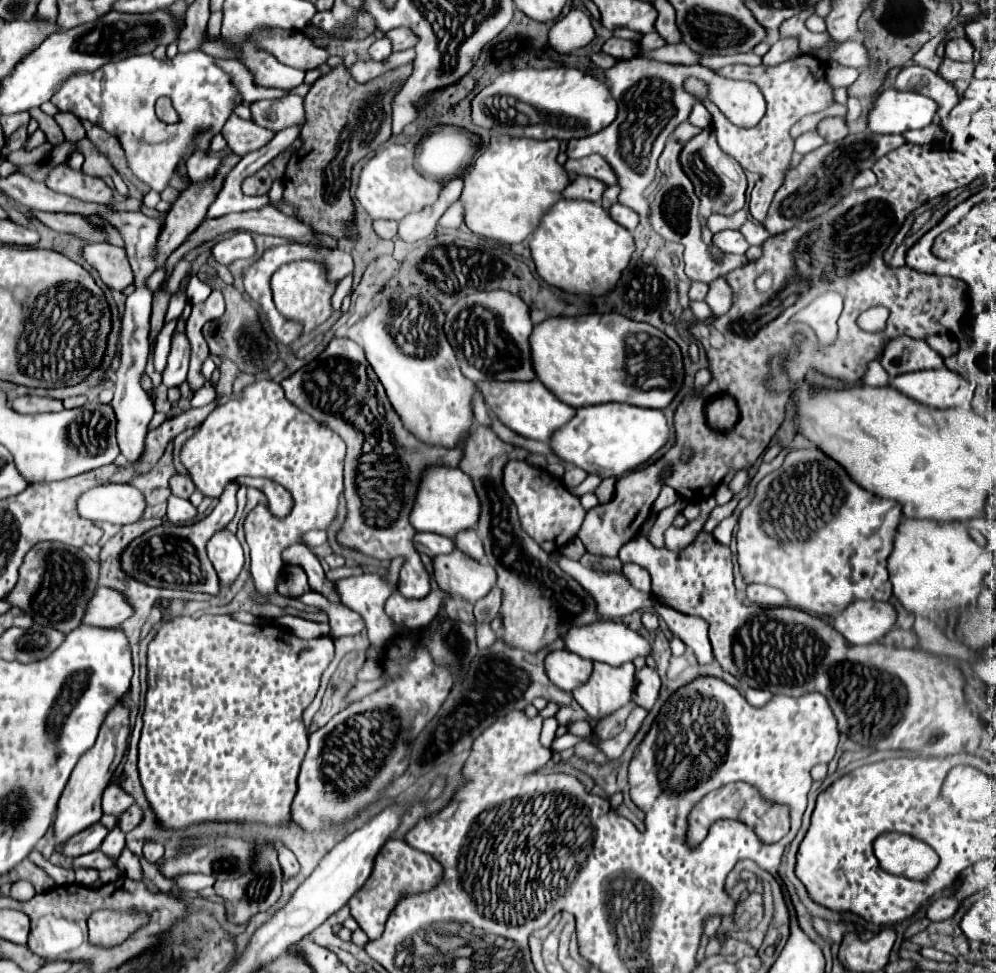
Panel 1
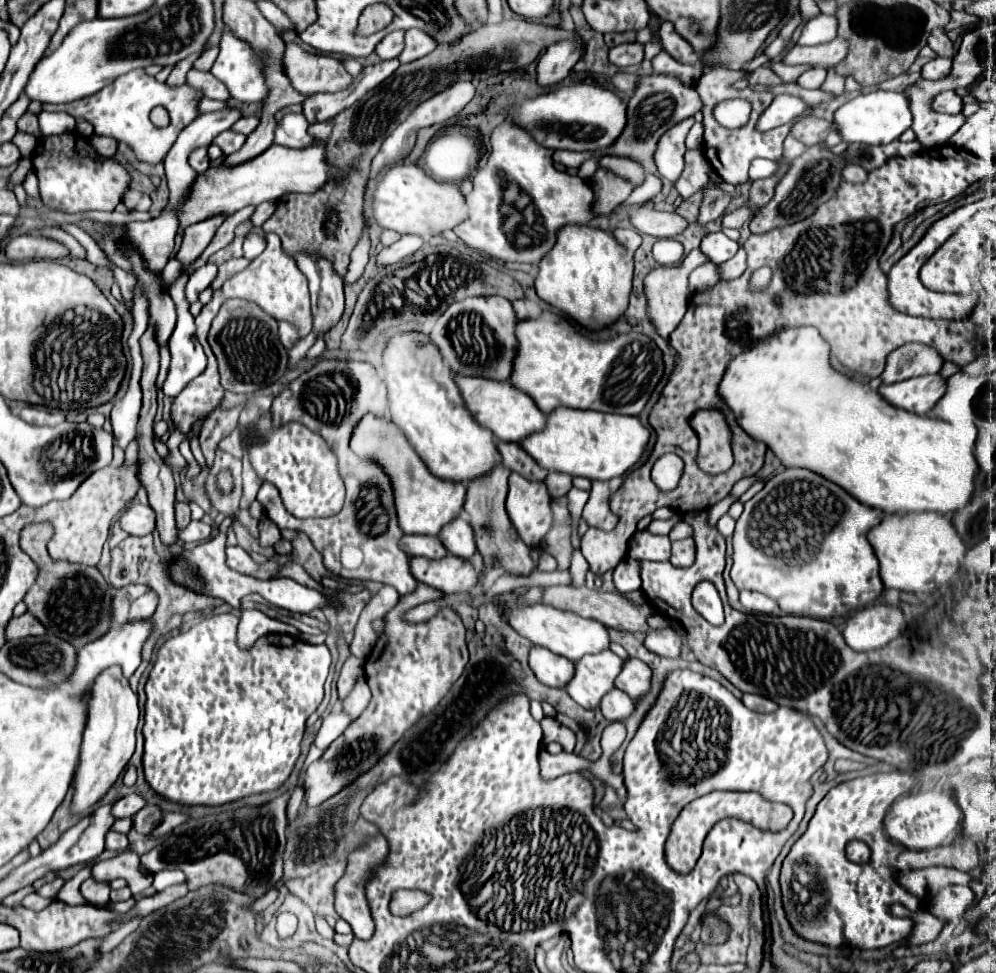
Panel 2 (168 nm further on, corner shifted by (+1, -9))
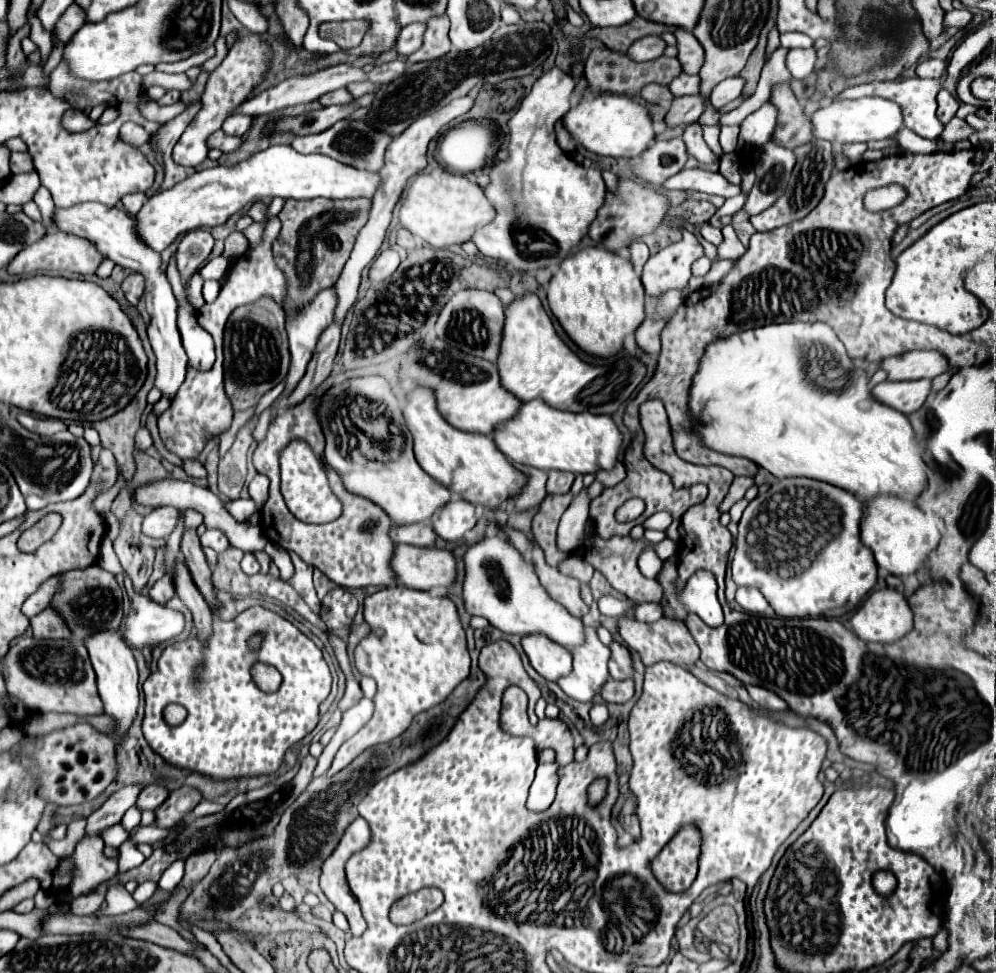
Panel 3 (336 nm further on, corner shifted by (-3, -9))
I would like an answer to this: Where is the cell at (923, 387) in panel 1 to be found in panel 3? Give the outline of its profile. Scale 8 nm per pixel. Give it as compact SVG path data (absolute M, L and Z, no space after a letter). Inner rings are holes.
M930 379L898 381L898 383L882 381L872 389L872 395L880 403L884 403L904 415L910 415L916 409L920 409L924 405L926 397L930 395Z

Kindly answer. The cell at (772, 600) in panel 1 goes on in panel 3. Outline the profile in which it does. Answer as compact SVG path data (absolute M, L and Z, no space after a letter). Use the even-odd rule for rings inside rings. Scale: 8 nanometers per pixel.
M738 587L736 603L748 613L764 613L770 607L758 589L748 589L748 587Z

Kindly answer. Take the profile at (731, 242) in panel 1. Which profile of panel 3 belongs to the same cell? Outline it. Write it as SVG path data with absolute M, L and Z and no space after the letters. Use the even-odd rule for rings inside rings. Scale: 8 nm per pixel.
M708 221L700 225L700 233L702 233L702 237L704 237L706 241L710 241L710 243L714 243L714 245L720 245L720 243L722 243L722 231L720 231L718 227L712 227Z

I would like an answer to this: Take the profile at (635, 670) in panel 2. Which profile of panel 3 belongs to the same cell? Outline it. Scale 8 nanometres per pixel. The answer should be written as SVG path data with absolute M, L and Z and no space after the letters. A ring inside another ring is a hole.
M612 641L610 643L610 651L612 651L612 657L608 661L608 669L610 669L610 677L612 679L628 679L632 677L634 669L632 669L632 657L630 657L630 651L620 645L618 641Z

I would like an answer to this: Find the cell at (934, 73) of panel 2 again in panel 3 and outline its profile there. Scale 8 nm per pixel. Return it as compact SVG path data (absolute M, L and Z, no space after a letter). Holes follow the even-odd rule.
M924 59L918 67L916 67L916 75L918 77L926 77L926 79L938 79L942 77L942 73L946 71L946 61L940 61L940 59Z

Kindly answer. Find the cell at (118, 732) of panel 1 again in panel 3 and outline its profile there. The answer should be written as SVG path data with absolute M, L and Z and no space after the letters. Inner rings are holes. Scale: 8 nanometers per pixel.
M100 631L88 637L88 641L84 641L88 653L90 653L90 661L92 667L96 671L96 679L98 679L98 691L100 697L104 701L104 709L108 715L116 717L118 721L118 733L116 733L116 741L124 739L124 733L128 731L128 727L132 725L134 717L136 717L136 709L138 709L138 699L140 699L140 691L138 691L138 669L136 669L136 659L132 649L128 647L126 639L122 637L122 633L116 631Z

